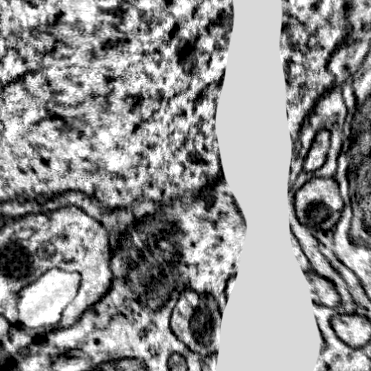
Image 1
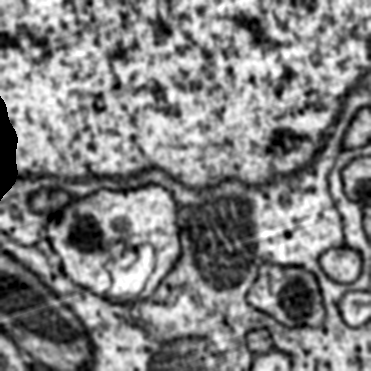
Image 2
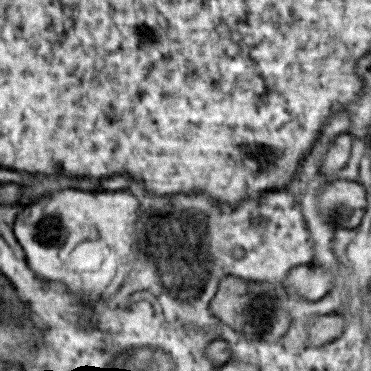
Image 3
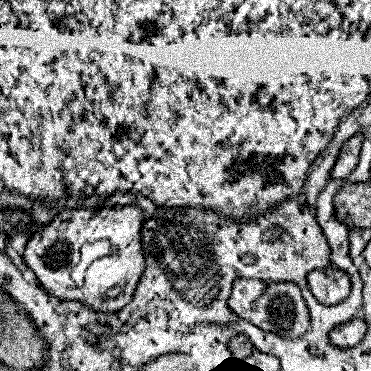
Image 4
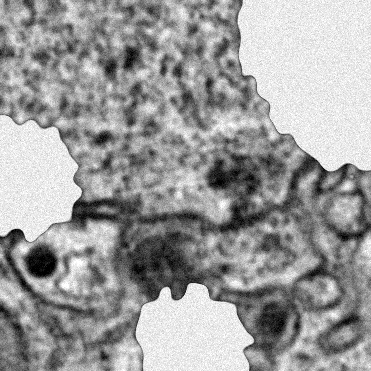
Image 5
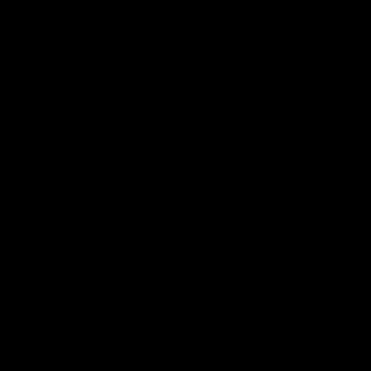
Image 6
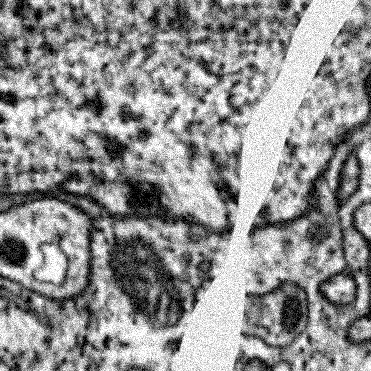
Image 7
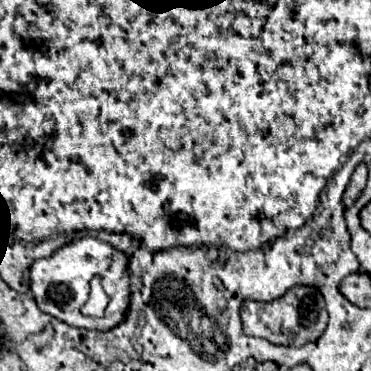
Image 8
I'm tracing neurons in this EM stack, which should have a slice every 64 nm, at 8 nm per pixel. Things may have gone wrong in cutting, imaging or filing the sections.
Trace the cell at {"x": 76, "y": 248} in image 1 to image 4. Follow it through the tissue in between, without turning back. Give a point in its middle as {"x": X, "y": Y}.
{"x": 54, "y": 253}

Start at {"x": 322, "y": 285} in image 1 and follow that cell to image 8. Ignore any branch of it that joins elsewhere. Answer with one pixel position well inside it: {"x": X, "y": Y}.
{"x": 357, "y": 288}

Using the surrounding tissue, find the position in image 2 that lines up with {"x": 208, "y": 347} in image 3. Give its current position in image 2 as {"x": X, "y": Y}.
{"x": 251, "y": 335}

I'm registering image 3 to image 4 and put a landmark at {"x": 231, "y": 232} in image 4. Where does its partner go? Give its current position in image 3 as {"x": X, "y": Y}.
{"x": 220, "y": 220}

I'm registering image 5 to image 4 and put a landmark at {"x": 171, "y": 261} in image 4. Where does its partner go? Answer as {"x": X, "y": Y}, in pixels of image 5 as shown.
{"x": 157, "y": 277}

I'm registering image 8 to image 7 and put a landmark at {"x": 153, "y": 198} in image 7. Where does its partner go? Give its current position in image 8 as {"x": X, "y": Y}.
{"x": 188, "y": 225}

